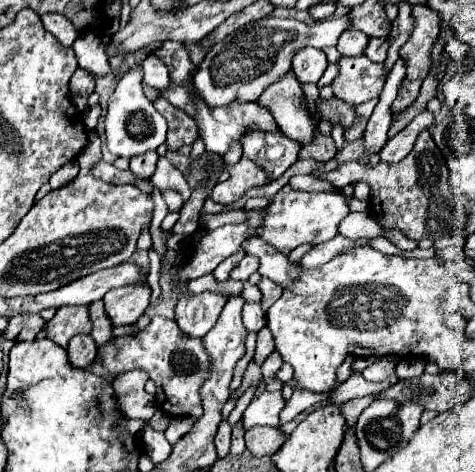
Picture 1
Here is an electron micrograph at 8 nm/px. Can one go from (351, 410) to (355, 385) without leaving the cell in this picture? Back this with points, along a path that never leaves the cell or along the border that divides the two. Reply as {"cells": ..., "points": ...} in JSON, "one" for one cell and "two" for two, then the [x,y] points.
{"cells":"two","points":[[339,406],[356,398],[362,398],[369,395],[376,396]]}

